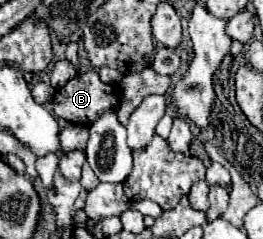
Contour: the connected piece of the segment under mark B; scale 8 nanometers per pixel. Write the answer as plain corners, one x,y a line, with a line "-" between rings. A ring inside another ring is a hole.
96,71
78,73
54,95
54,113
70,123
90,125
102,109
118,109
118,87
100,81

